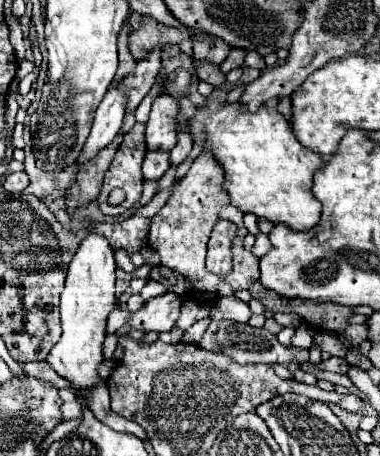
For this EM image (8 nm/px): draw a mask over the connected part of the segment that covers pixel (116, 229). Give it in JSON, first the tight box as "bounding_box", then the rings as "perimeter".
{"bounding_box":[92,182,176,254],"perimeter":[[[176,182],[158,192],[156,198],[148,204],[138,208],[132,216],[118,220],[118,222],[104,222],[104,224],[94,224],[92,230],[96,230],[96,234],[104,234],[104,238],[108,238],[112,250],[126,250],[128,254],[138,252],[142,246],[148,244],[148,226],[150,226],[150,218],[154,214],[160,212],[160,208],[164,206],[164,202],[168,202],[172,190],[174,190]]]}

